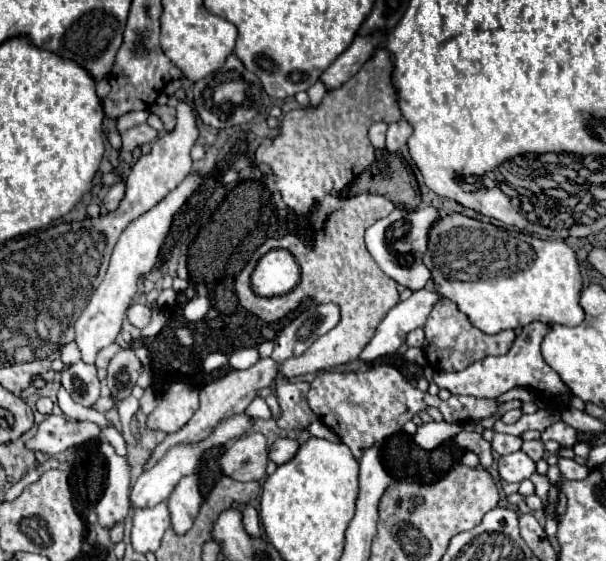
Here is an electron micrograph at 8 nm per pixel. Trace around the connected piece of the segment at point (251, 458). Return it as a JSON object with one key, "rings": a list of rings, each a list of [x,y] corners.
{"rings":[[[250,433],[234,441],[234,445],[222,455],[222,473],[238,481],[260,481],[266,475],[268,447],[262,433]]]}

